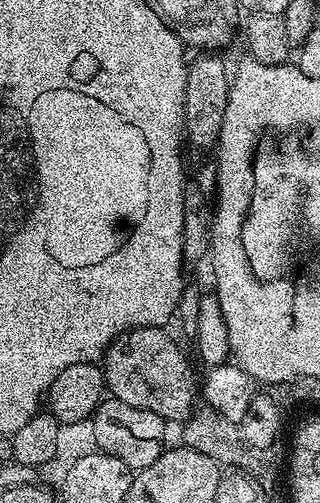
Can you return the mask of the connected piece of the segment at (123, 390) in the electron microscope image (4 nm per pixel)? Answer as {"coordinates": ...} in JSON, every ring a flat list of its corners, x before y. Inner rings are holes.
{"coordinates":[[134,328,131,332,124,332,104,352,102,367,107,391,117,400,138,406,138,410,150,410,158,414,165,422,187,421,194,411,192,399,198,396,198,380,192,377,192,364,184,354,185,349,171,340,164,328]]}

